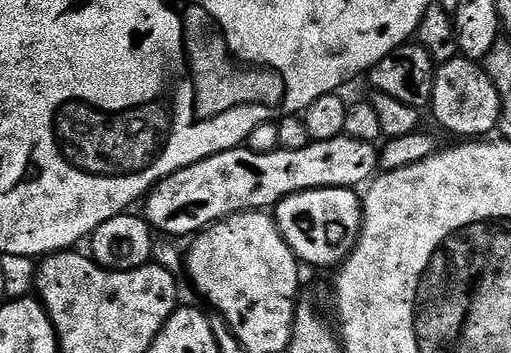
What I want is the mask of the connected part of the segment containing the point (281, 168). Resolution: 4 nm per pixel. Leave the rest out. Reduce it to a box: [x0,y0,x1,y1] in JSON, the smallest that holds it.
[142,134,380,237]

